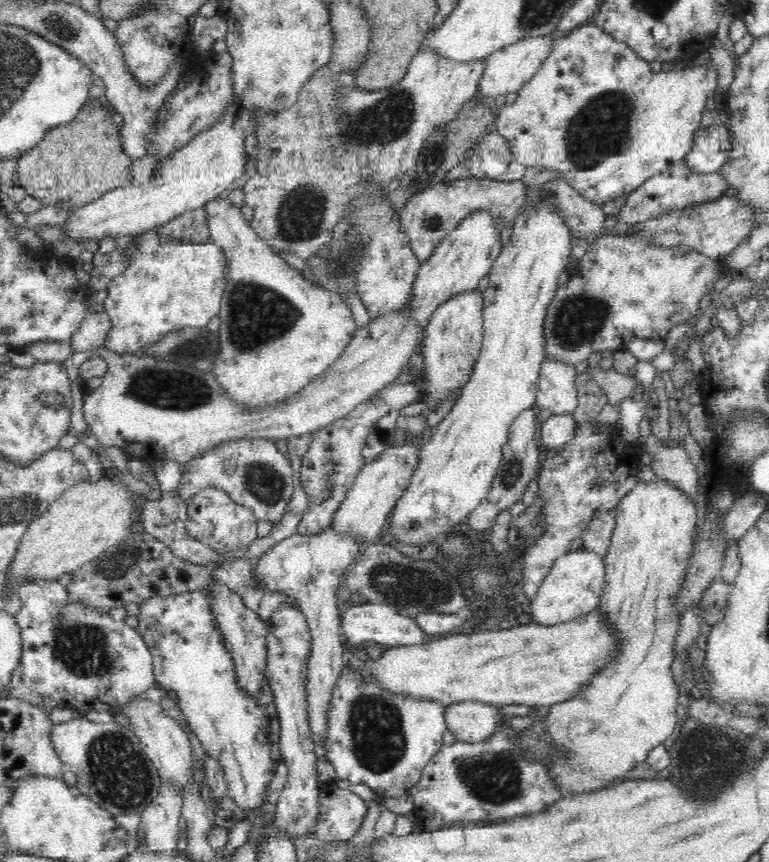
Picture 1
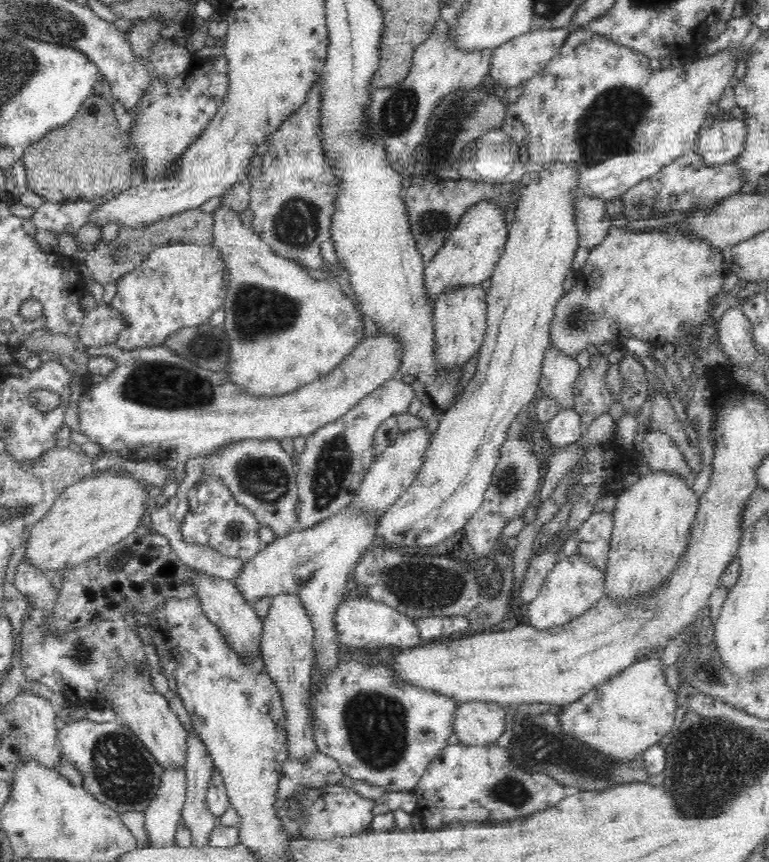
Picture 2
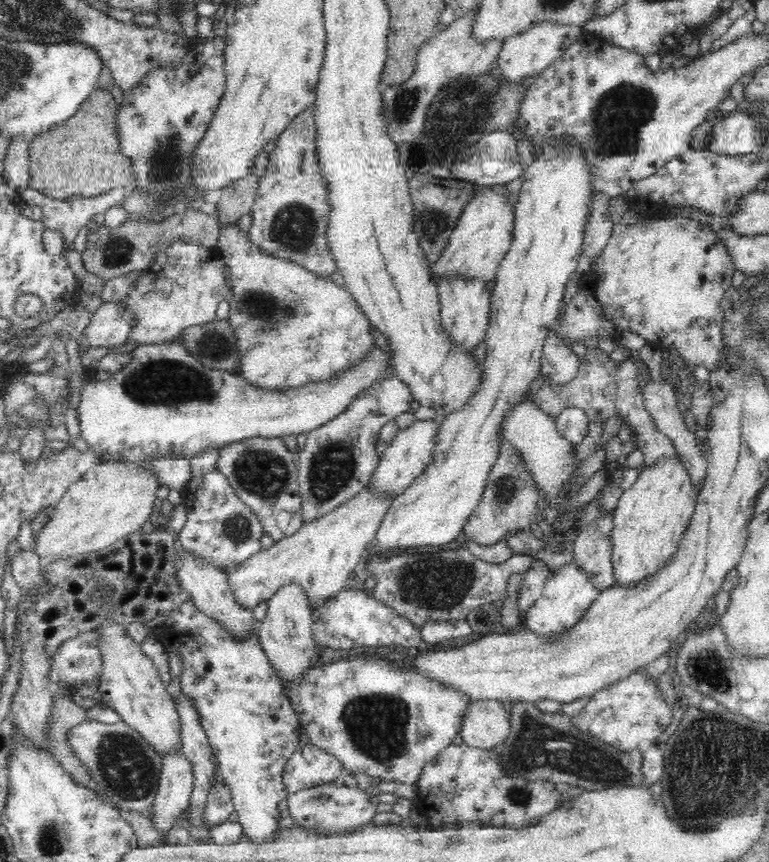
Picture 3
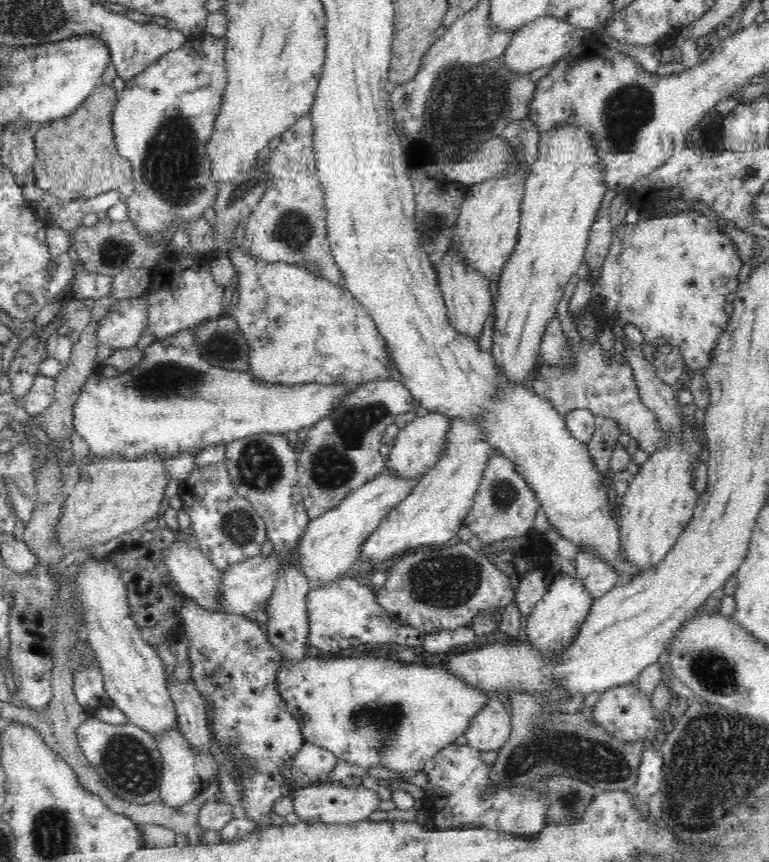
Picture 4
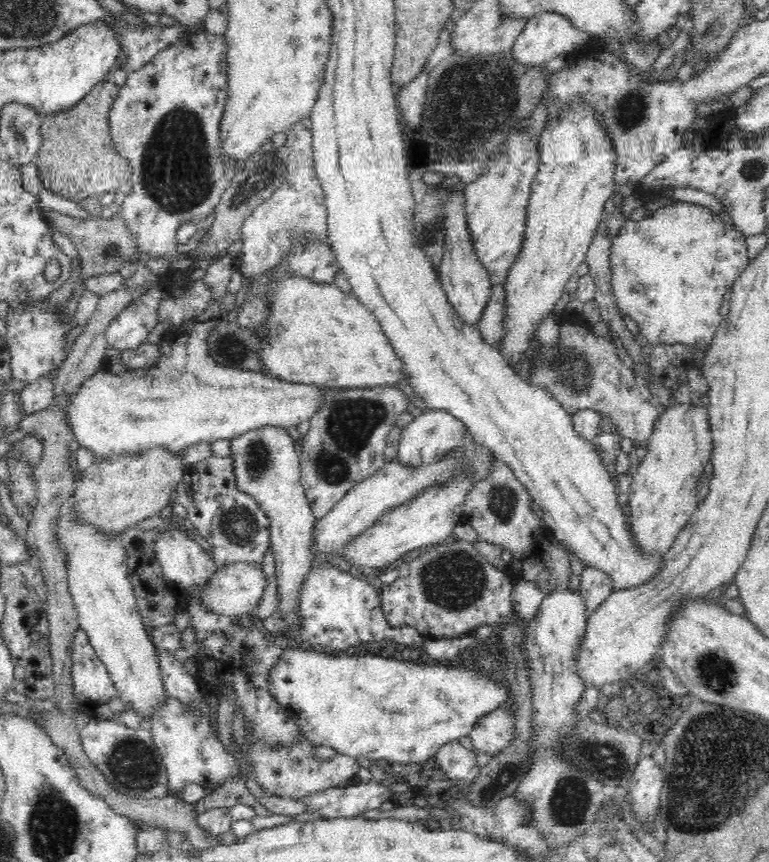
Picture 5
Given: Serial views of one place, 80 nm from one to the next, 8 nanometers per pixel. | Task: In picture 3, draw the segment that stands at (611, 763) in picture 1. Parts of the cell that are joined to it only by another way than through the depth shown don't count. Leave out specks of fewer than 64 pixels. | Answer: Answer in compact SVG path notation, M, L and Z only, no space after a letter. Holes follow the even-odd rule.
M678 453L659 458L640 473L613 510L612 564L617 586L634 586L673 557L693 517L699 490ZM641 669L630 678L590 695L582 712L572 718L582 731L600 737L600 740L614 747L629 751L636 746L647 746L646 742L654 744L658 736L671 724L672 709L672 705L664 701L656 679L648 677L644 669Z

